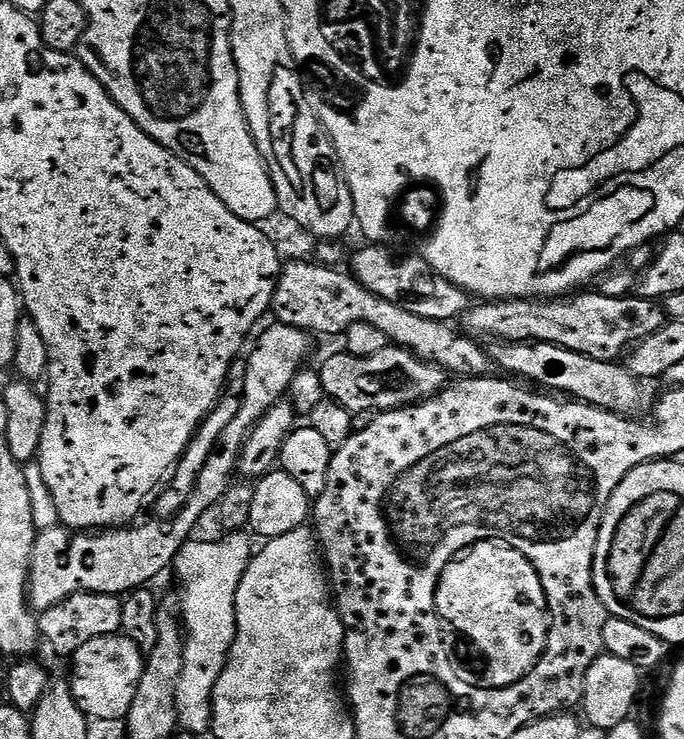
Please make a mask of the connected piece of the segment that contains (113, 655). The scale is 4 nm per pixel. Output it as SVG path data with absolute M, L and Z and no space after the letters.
M123 634L103 636L86 642L86 646L73 652L70 657L70 683L74 702L78 702L85 716L93 721L123 721L134 702L134 696L138 694L138 682L142 682L145 659L145 653L140 652L138 646Z

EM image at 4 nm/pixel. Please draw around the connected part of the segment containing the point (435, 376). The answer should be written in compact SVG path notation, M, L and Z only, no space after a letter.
M390 346L370 358L358 358L341 354L332 356L318 371L322 378L324 395L329 400L337 400L342 407L354 414L379 414L393 412L395 408L411 408L422 400L431 400L446 387L446 373L437 364L427 364L419 360L413 352L405 348Z

